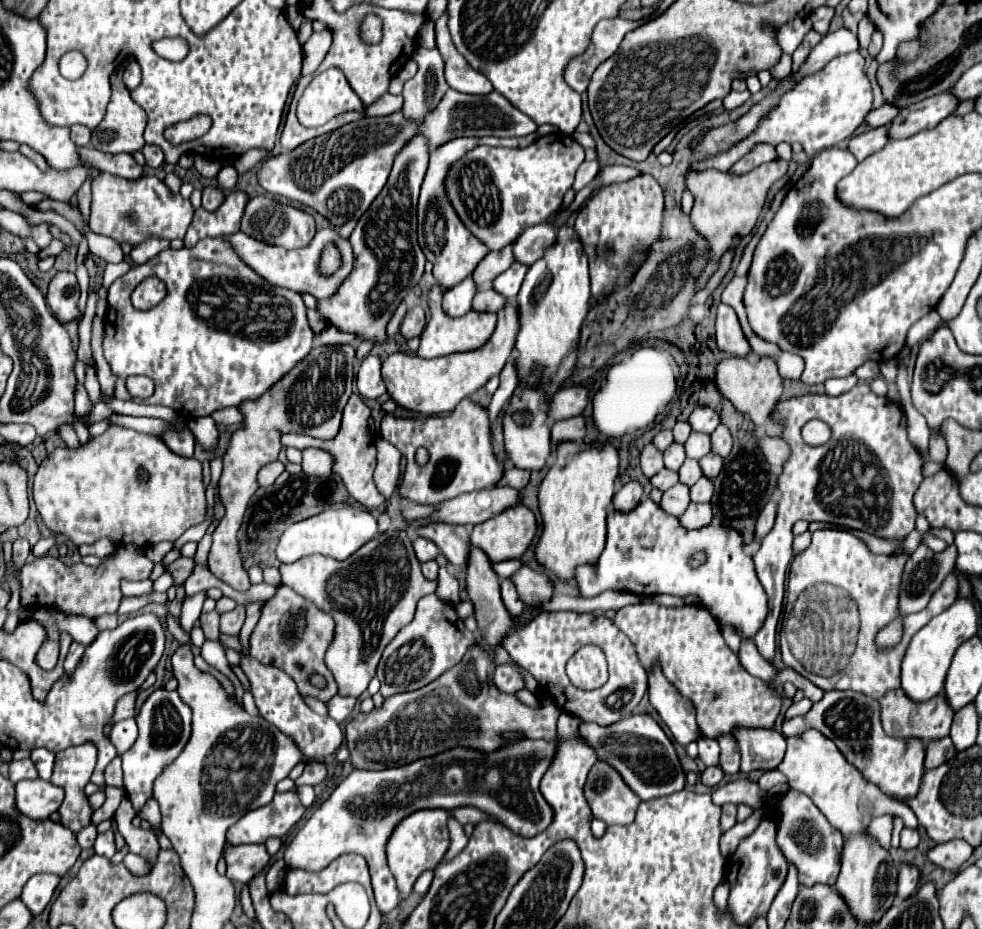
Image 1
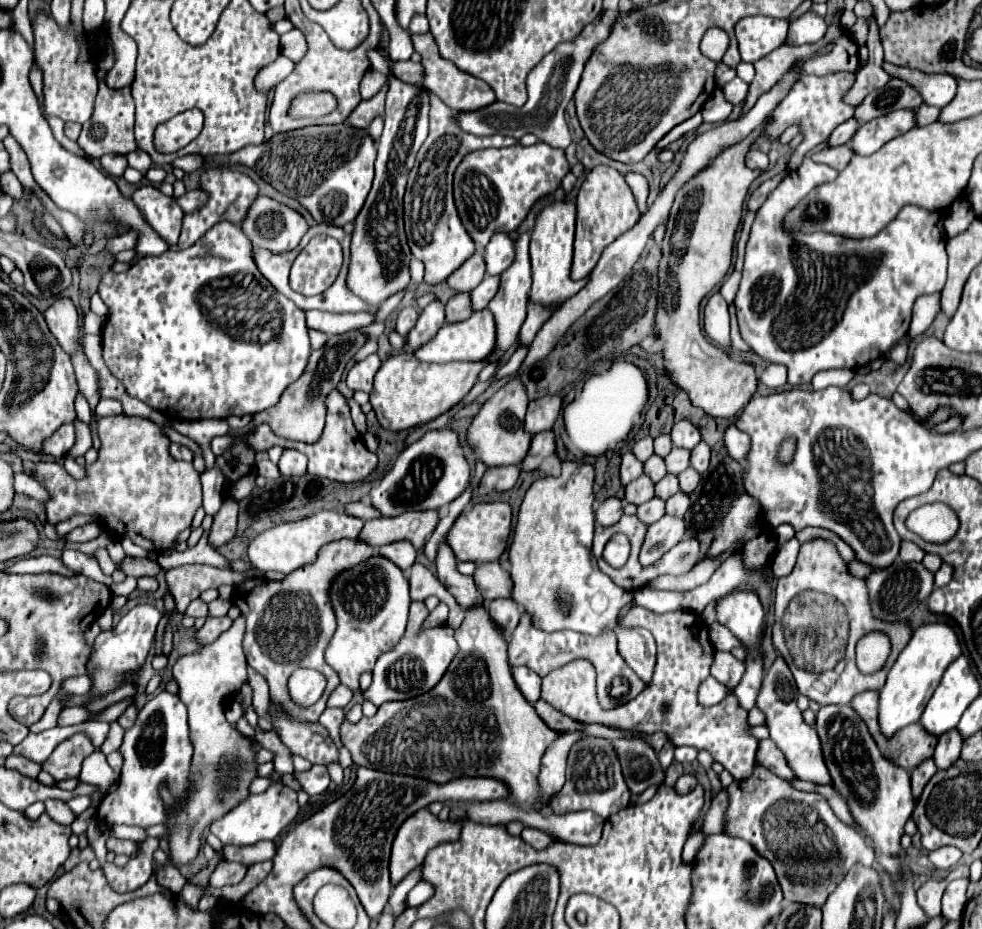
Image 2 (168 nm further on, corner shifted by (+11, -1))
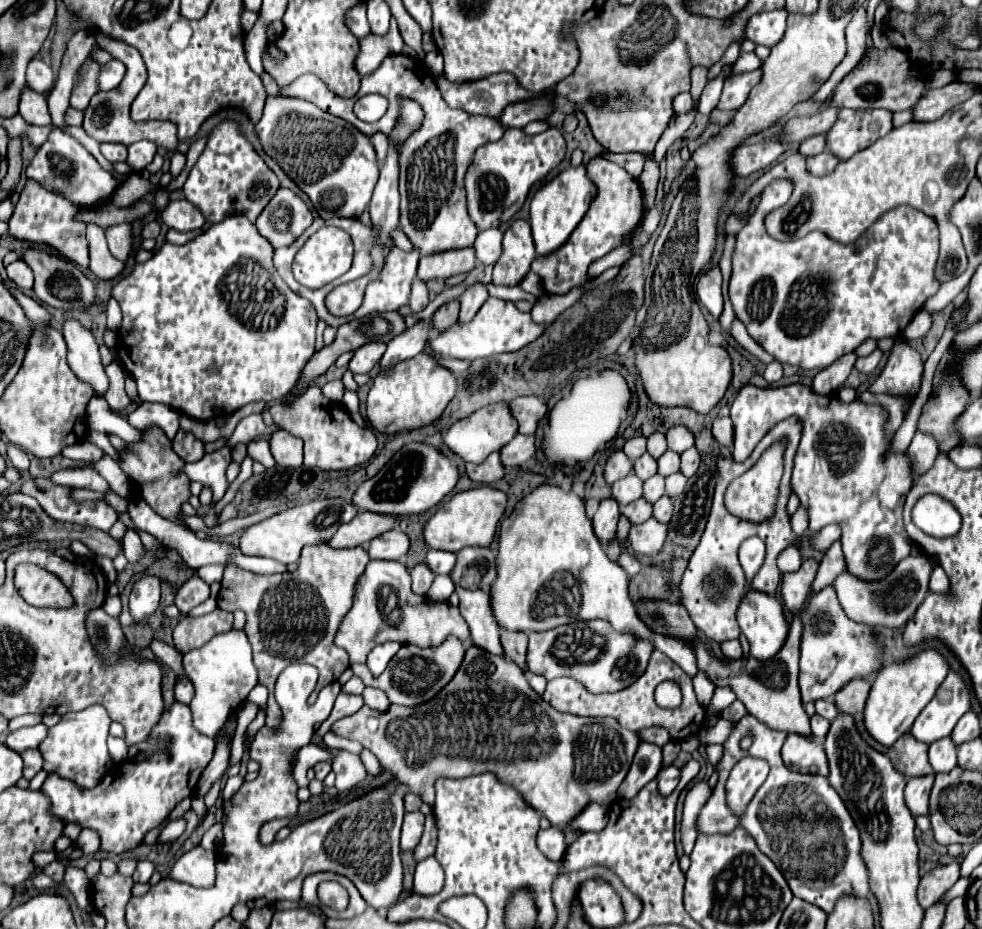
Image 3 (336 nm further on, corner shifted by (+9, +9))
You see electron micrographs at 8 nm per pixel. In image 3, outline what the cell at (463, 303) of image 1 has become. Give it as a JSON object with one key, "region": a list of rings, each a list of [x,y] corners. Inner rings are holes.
{"region":[[[419,322],[417,326],[407,328],[403,334],[395,336],[395,338],[387,344],[385,354],[383,354],[383,358],[379,360],[379,370],[391,368],[391,366],[395,366],[397,362],[415,358],[419,352],[423,352],[425,342],[427,342],[427,336],[429,336],[429,328],[431,328],[429,322]]]}

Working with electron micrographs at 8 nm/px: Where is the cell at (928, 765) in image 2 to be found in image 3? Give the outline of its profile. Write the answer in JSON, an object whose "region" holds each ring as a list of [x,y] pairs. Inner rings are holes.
{"region":[[[911,778],[905,786],[905,804],[913,816],[929,814],[929,794],[933,788],[933,778]]]}

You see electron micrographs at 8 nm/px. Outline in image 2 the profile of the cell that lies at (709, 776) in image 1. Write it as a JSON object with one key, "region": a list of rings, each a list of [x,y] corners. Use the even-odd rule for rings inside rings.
{"region":[[[683,774],[683,776],[677,780],[675,790],[677,790],[679,794],[687,794],[687,792],[691,792],[695,786],[697,786],[697,778],[695,778],[693,774]]]}

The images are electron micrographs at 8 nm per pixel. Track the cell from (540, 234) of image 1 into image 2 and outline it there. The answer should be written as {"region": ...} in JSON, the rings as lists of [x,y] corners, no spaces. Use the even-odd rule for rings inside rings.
{"region":[[[495,234],[485,248],[485,262],[489,274],[501,274],[515,262],[515,240],[509,234]]]}

